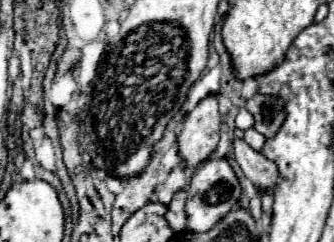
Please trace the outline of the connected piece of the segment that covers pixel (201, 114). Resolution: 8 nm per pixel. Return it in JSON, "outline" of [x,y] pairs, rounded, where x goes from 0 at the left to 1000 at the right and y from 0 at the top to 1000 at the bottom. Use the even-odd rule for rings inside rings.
{"outline":[[[644,384],[602,409],[596,434],[554,475],[530,583],[566,707],[644,624],[662,558],[662,500],[656,409]]]}

